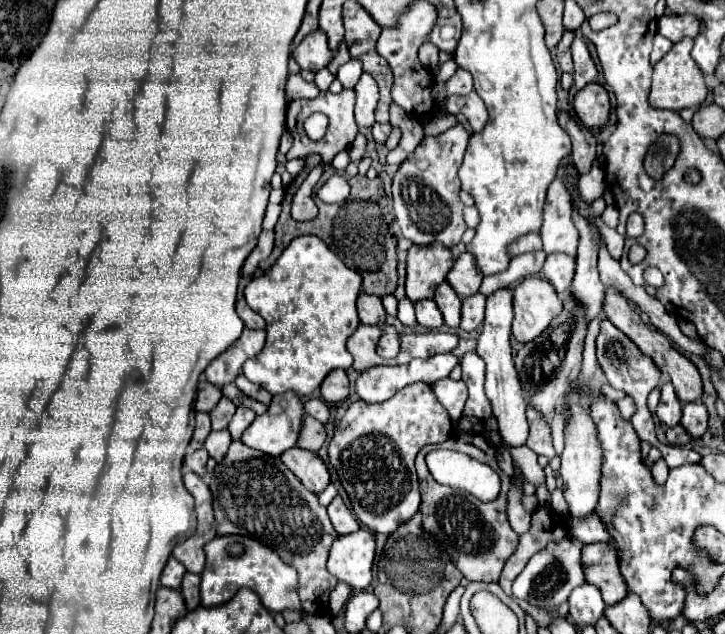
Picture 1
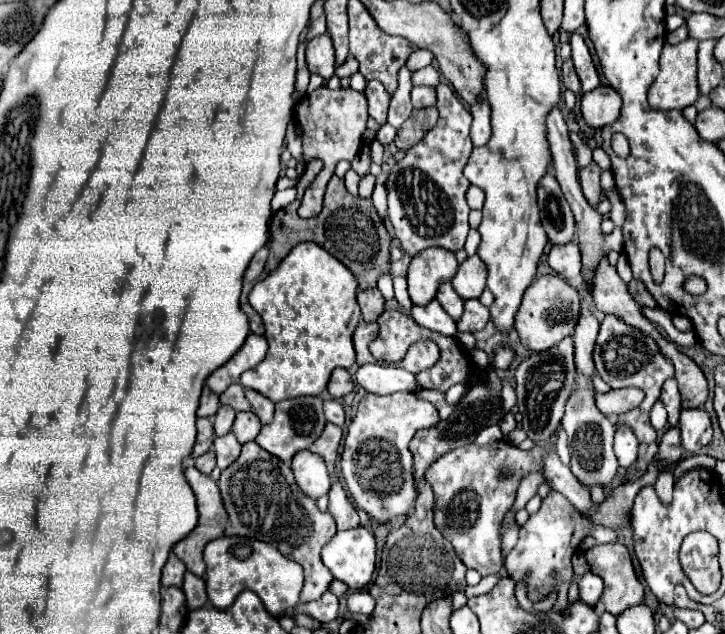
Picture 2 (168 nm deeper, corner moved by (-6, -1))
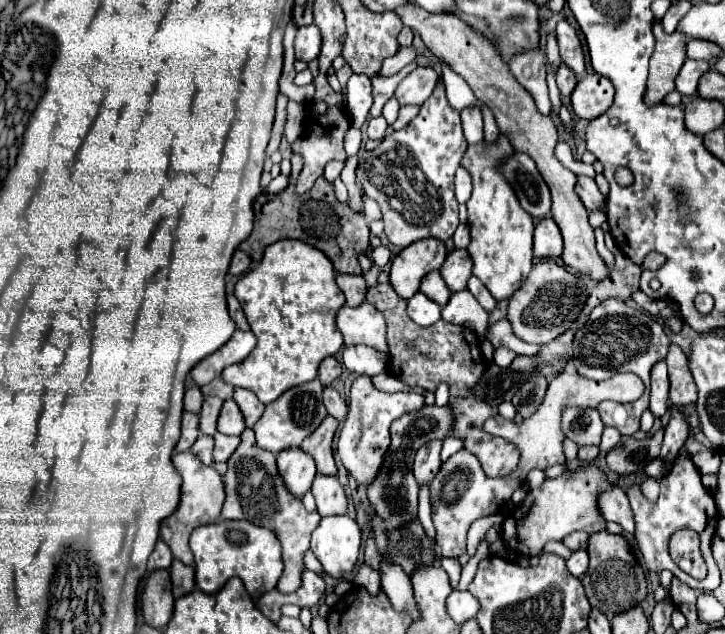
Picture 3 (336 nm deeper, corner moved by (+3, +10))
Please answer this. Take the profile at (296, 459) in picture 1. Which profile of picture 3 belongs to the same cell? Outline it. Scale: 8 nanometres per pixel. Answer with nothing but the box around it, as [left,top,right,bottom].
[277,449,317,497]

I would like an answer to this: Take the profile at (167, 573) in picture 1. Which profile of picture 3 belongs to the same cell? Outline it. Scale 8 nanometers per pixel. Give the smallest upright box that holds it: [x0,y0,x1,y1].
[147,539,173,573]

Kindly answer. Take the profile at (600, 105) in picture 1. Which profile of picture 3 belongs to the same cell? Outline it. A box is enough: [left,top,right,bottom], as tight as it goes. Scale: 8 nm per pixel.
[571,73,613,121]

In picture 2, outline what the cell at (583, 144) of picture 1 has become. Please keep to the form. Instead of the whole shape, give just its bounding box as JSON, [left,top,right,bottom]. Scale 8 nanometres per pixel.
[578,162,602,208]

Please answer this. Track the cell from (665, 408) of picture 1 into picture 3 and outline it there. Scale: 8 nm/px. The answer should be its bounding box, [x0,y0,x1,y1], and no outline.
[649,361,669,417]

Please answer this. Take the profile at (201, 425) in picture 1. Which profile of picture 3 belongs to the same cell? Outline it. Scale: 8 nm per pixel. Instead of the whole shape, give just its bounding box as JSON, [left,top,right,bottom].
[177,413,199,451]

